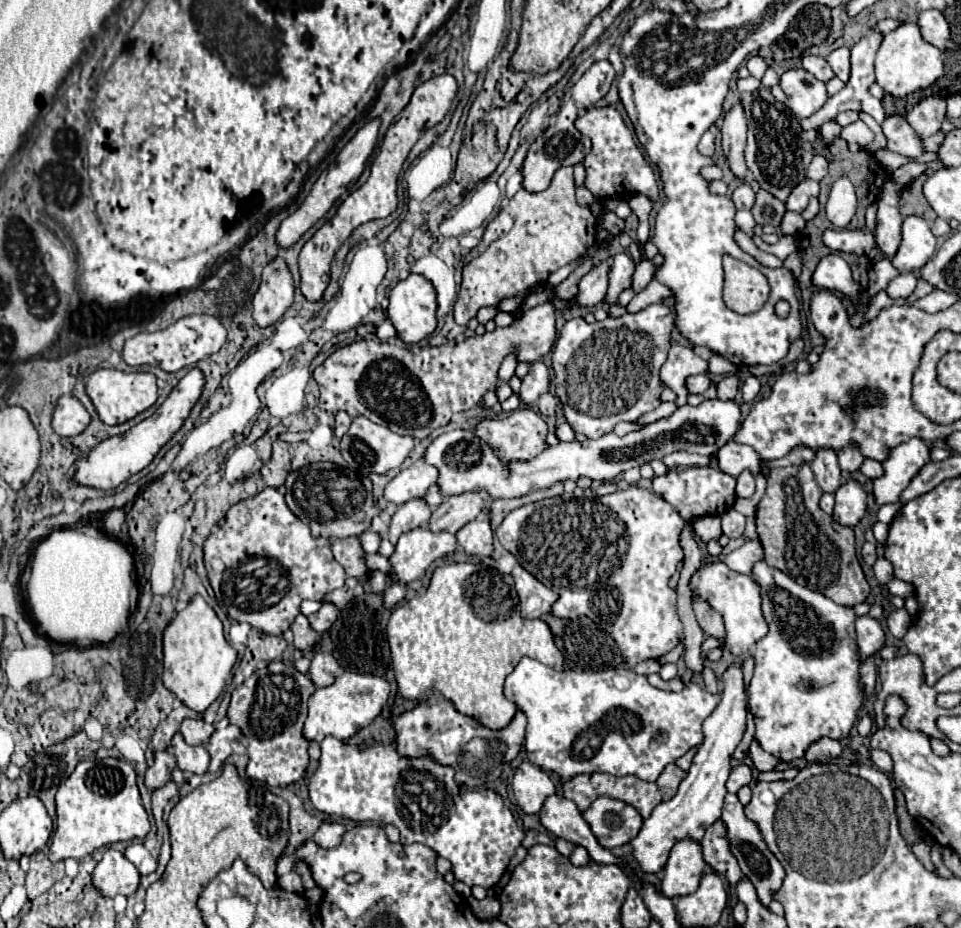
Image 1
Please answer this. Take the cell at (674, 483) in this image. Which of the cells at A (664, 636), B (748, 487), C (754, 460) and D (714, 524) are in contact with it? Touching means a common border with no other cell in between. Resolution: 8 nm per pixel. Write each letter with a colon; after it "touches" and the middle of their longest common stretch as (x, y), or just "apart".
A: touches (670, 504)
B: touches (735, 488)
C: touches (725, 472)
D: touches (707, 514)

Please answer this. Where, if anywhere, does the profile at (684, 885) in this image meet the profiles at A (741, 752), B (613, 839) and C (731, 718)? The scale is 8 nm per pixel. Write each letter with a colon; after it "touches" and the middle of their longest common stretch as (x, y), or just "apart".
A: apart
B: apart
C: touches (674, 845)

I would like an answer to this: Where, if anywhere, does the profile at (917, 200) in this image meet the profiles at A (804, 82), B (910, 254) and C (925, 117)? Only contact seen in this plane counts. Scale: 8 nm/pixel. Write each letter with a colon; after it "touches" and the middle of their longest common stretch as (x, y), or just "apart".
A: apart
B: touches (918, 216)
C: apart

